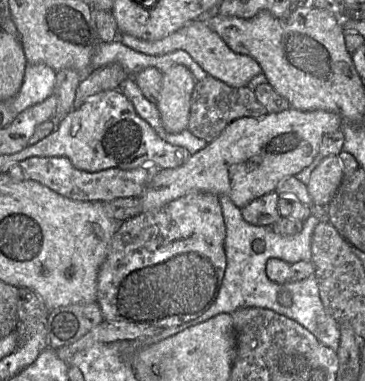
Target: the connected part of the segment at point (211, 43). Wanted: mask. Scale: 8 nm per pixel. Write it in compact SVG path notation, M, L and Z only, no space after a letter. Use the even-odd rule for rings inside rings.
M195 20L156 41L142 40L124 33L119 34L118 40L127 47L147 55L157 56L184 50L209 76L233 88L247 87L252 78L262 73L260 65L253 58L233 52L205 20Z

